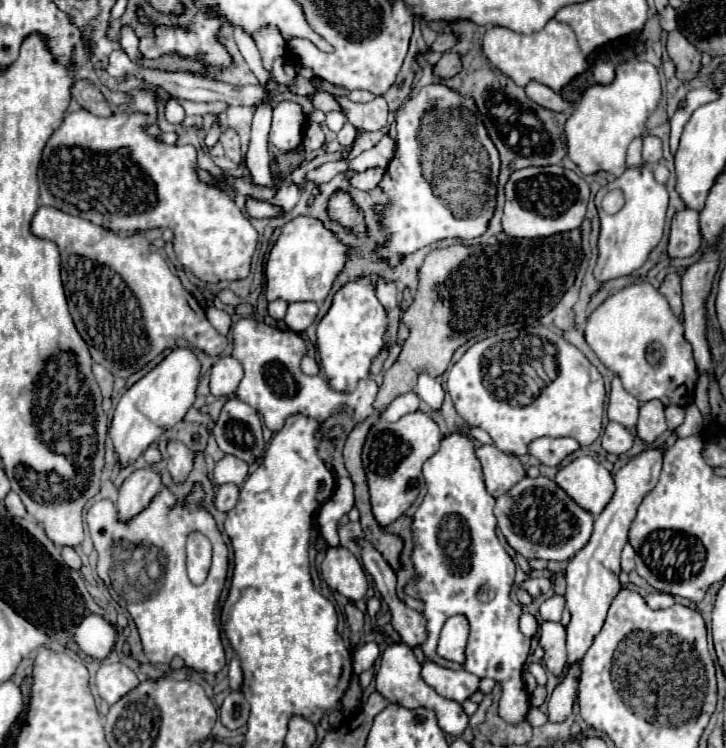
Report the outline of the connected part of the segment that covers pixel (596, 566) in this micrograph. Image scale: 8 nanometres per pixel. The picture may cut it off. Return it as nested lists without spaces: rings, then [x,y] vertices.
[[[657,447],[641,453],[639,457],[631,459],[623,469],[615,473],[615,495],[611,497],[609,505],[603,513],[595,519],[595,529],[589,543],[569,561],[567,565],[567,593],[565,601],[571,611],[571,623],[567,627],[567,651],[569,651],[569,673],[565,681],[561,681],[551,699],[549,699],[549,721],[557,723],[563,721],[571,711],[577,697],[577,681],[579,681],[579,661],[587,653],[593,643],[595,633],[601,631],[609,603],[619,593],[619,557],[621,549],[627,543],[627,531],[631,527],[633,517],[637,515],[637,507],[641,505],[643,497],[657,485],[661,473],[663,451]]]

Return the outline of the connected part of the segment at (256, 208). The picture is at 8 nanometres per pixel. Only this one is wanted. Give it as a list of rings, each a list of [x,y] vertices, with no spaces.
[[[247,197],[245,207],[247,207],[247,215],[251,215],[251,217],[269,217],[271,219],[271,217],[283,215],[281,207],[267,203],[267,201],[261,201],[261,199],[253,199],[253,197]]]

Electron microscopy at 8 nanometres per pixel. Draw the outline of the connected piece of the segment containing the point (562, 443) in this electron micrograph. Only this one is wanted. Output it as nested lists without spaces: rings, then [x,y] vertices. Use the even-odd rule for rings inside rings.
[[[541,437],[529,445],[529,455],[537,457],[547,467],[557,467],[567,455],[571,455],[577,449],[579,443],[571,437],[561,437],[561,439]]]

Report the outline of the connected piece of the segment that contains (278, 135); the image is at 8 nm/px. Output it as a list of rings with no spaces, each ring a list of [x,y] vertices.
[[[281,101],[273,107],[273,125],[269,133],[269,141],[281,151],[293,151],[303,141],[303,127],[307,123],[307,115],[301,105],[295,101]]]

